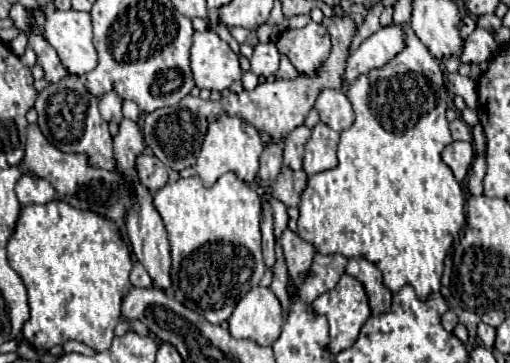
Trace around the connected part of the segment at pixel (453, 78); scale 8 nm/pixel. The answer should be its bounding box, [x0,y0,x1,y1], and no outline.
[446,72,477,109]

